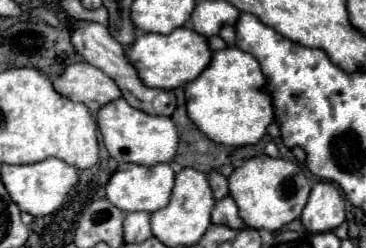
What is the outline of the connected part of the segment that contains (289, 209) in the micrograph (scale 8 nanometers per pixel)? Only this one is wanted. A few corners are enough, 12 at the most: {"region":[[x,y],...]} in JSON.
{"region":[[262,154],[230,174],[248,228],[276,232],[300,216],[310,182]]}

